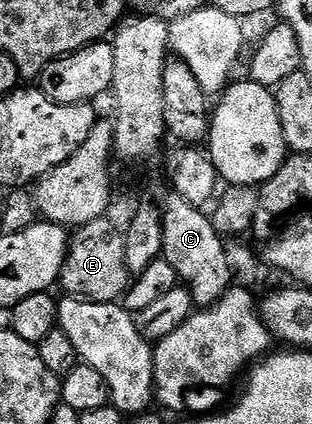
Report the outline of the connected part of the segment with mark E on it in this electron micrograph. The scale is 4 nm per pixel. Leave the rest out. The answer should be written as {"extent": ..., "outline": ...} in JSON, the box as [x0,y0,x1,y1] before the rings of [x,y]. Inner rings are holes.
{"extent":[59,217,130,303],"outline":[[[107,217],[94,220],[90,224],[79,227],[71,235],[68,243],[68,255],[64,261],[64,267],[60,273],[59,289],[64,289],[65,295],[73,298],[84,298],[87,302],[114,302],[119,303],[124,297],[124,291],[130,285],[130,275],[126,268],[126,244],[121,227],[108,222]]]}

